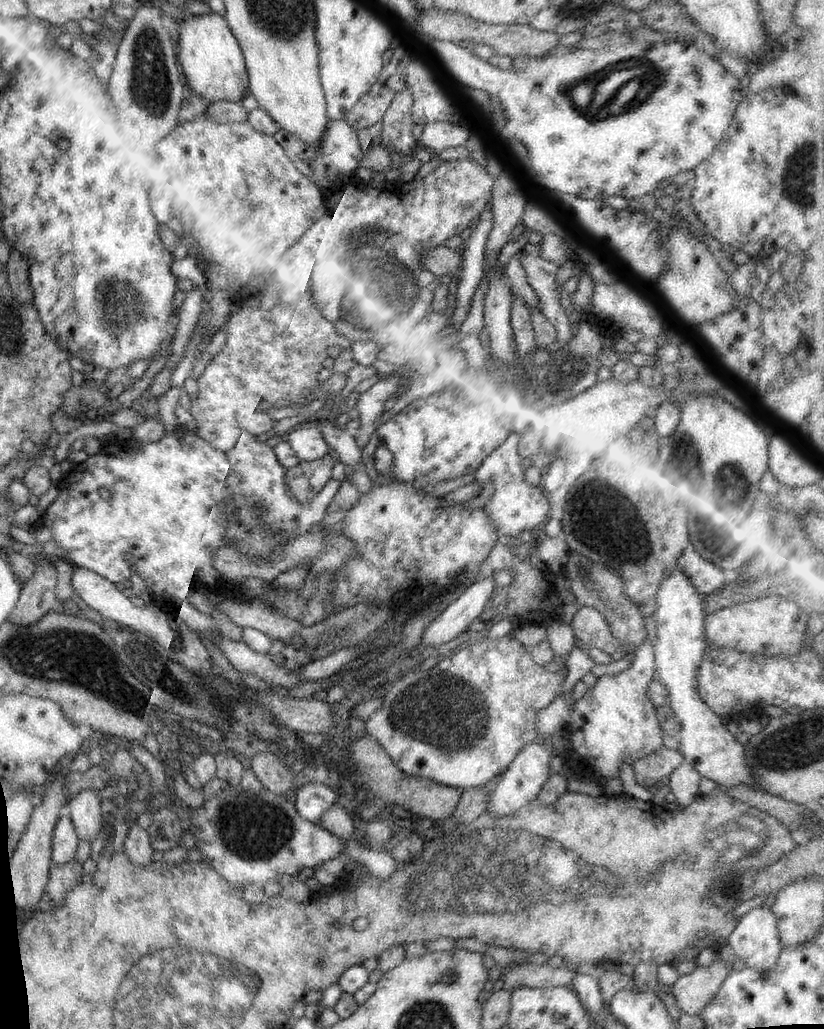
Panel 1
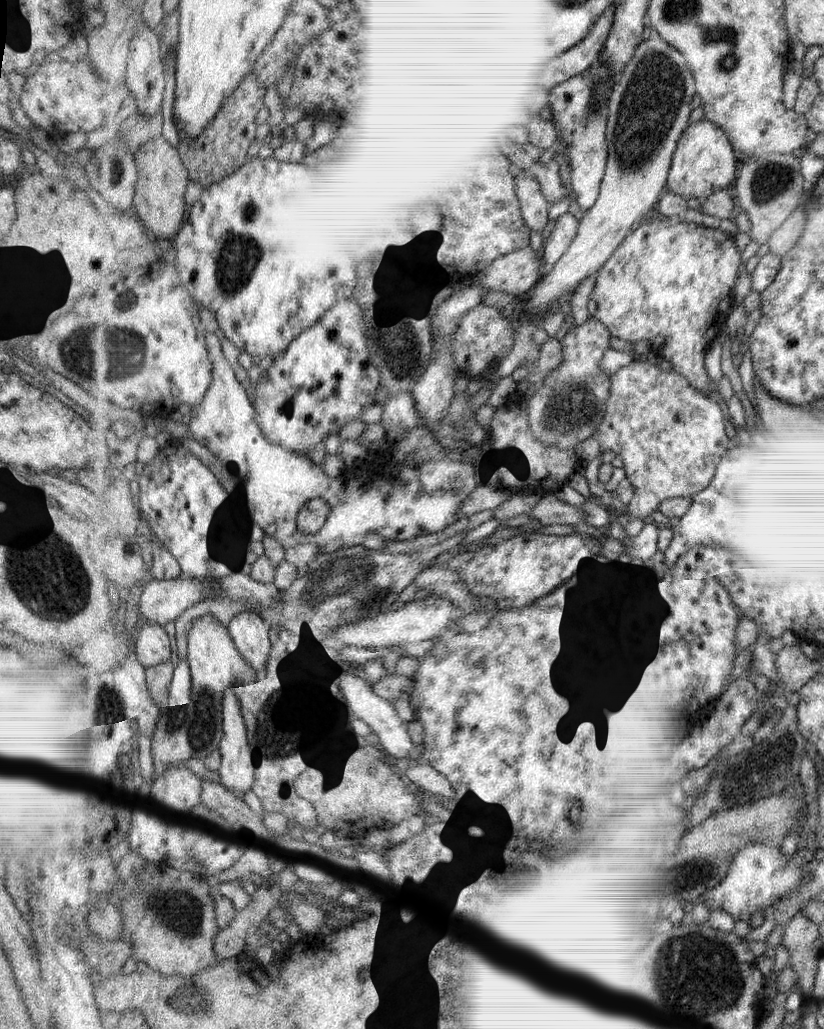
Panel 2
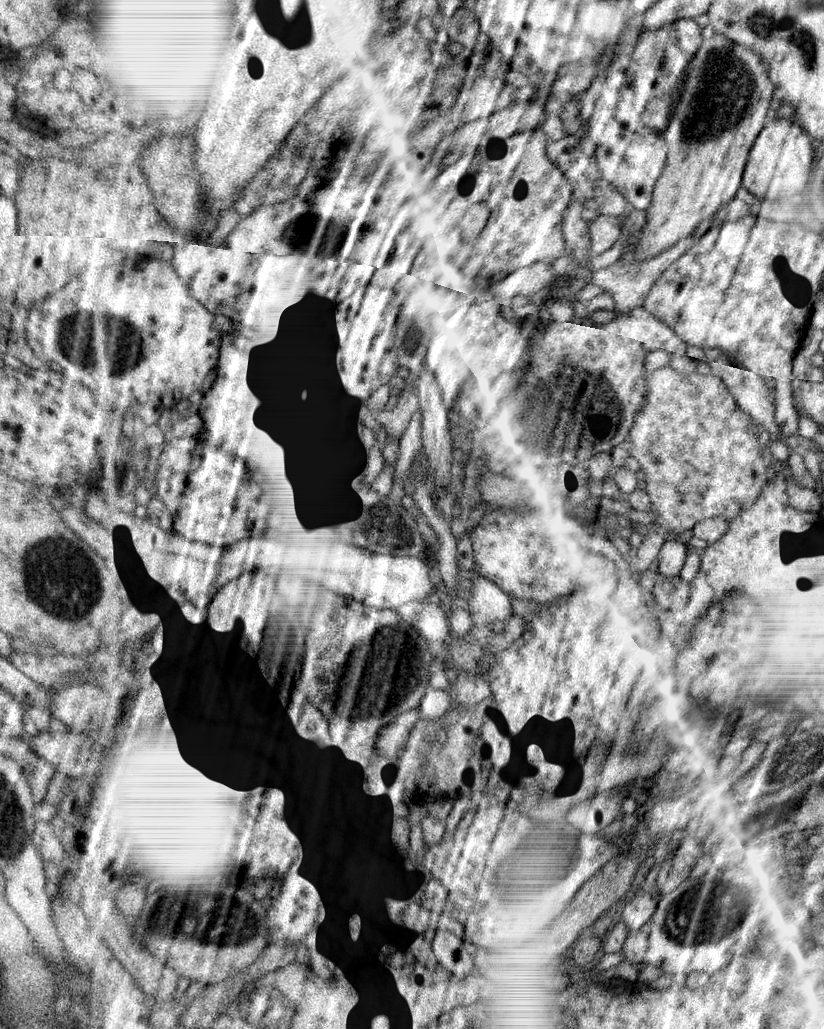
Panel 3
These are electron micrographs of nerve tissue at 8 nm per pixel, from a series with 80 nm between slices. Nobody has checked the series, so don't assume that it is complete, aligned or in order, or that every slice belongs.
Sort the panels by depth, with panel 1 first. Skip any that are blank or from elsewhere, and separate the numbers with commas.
1, 3, 2

